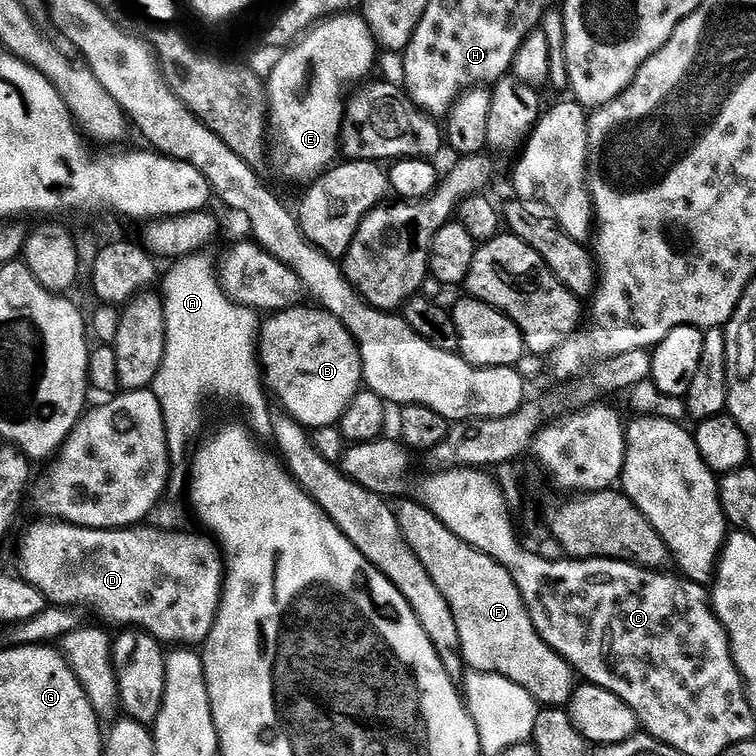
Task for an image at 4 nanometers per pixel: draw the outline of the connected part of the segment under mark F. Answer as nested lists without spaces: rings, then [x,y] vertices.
[[[411,498],[401,508],[397,507],[395,513],[406,542],[413,548],[414,554],[429,572],[434,585],[438,586],[442,597],[449,603],[465,665],[473,672],[501,675],[502,678],[517,683],[518,686],[524,687],[540,706],[559,708],[567,705],[577,690],[578,673],[540,637],[514,578],[494,558],[487,557],[462,538],[458,538],[457,534],[452,533],[442,521],[415,499]]]

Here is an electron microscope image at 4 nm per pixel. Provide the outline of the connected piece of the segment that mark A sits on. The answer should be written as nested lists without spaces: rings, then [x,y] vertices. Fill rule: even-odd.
[[[206,254],[188,255],[171,266],[173,267],[164,282],[162,280],[160,284],[164,328],[167,330],[166,350],[163,352],[162,366],[159,367],[150,387],[162,408],[169,457],[176,461],[185,456],[190,442],[202,426],[202,406],[210,398],[222,398],[244,406],[249,410],[250,418],[246,422],[252,434],[259,439],[271,439],[274,434],[274,416],[270,414],[269,397],[262,383],[262,370],[259,366],[259,315],[253,309],[236,305],[229,298],[222,296],[216,277],[215,261],[212,262]]]

